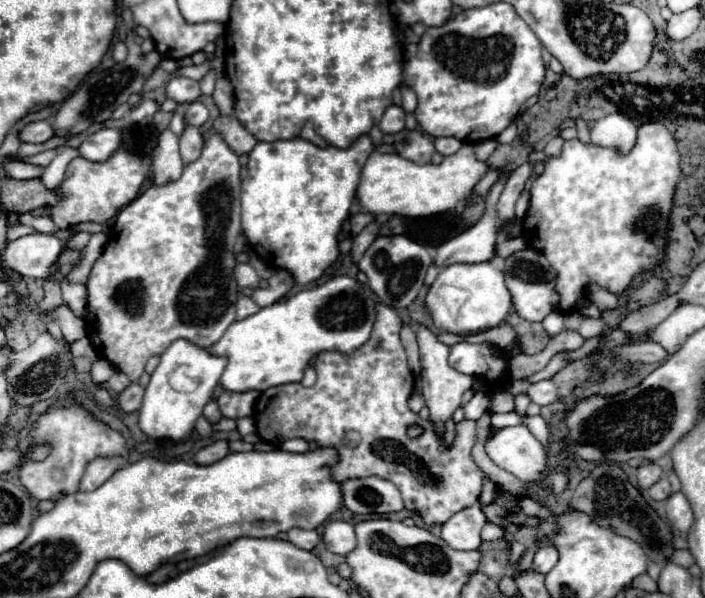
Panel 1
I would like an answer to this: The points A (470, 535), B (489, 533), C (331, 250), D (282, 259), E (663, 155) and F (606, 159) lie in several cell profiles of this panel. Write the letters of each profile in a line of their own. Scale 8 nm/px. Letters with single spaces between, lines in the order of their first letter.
A
B
C D
E F

